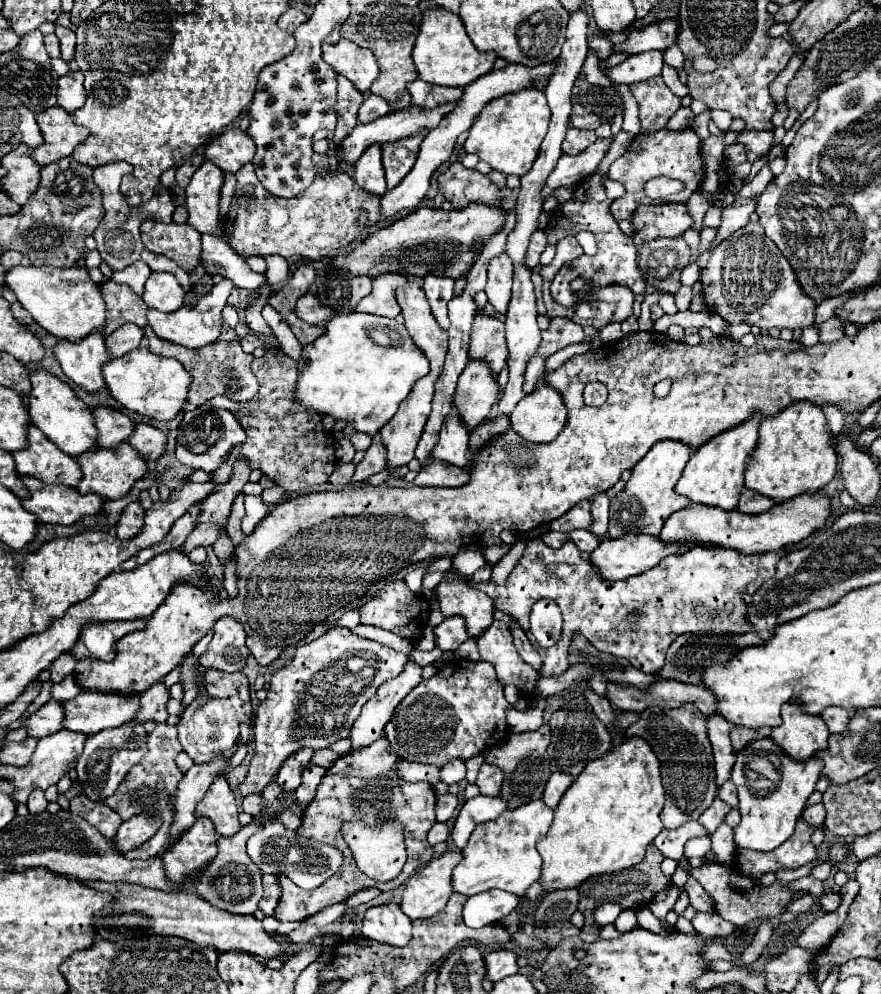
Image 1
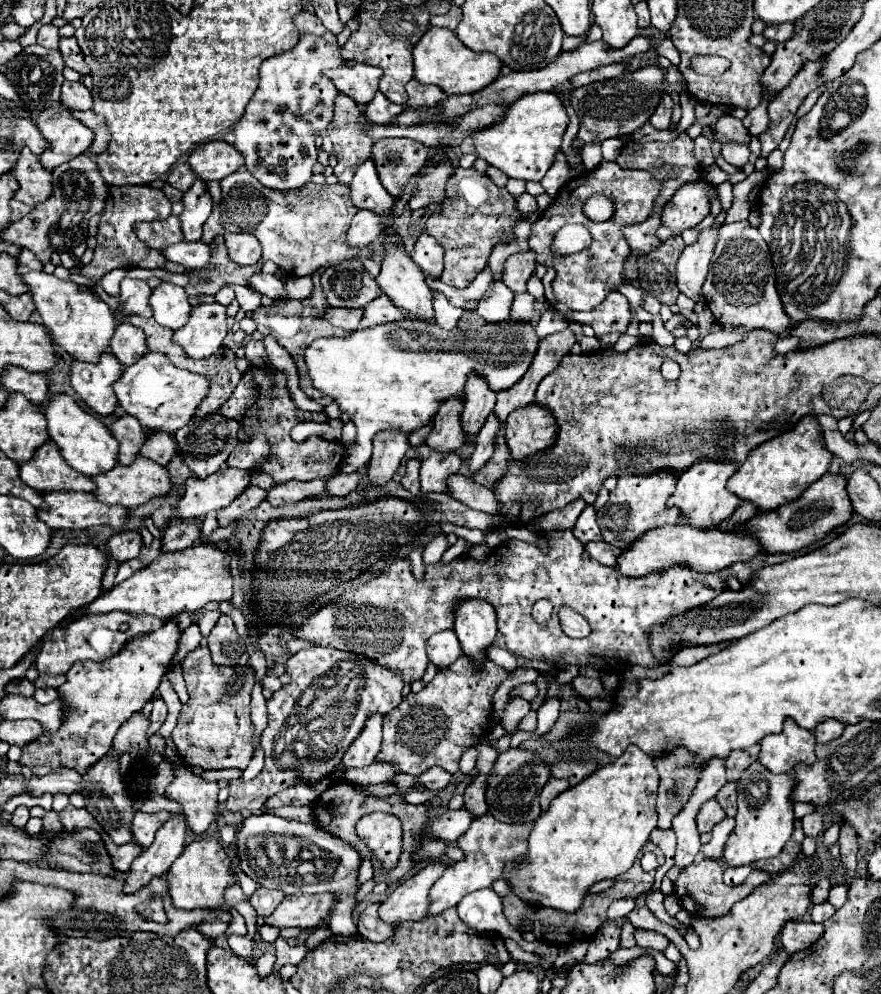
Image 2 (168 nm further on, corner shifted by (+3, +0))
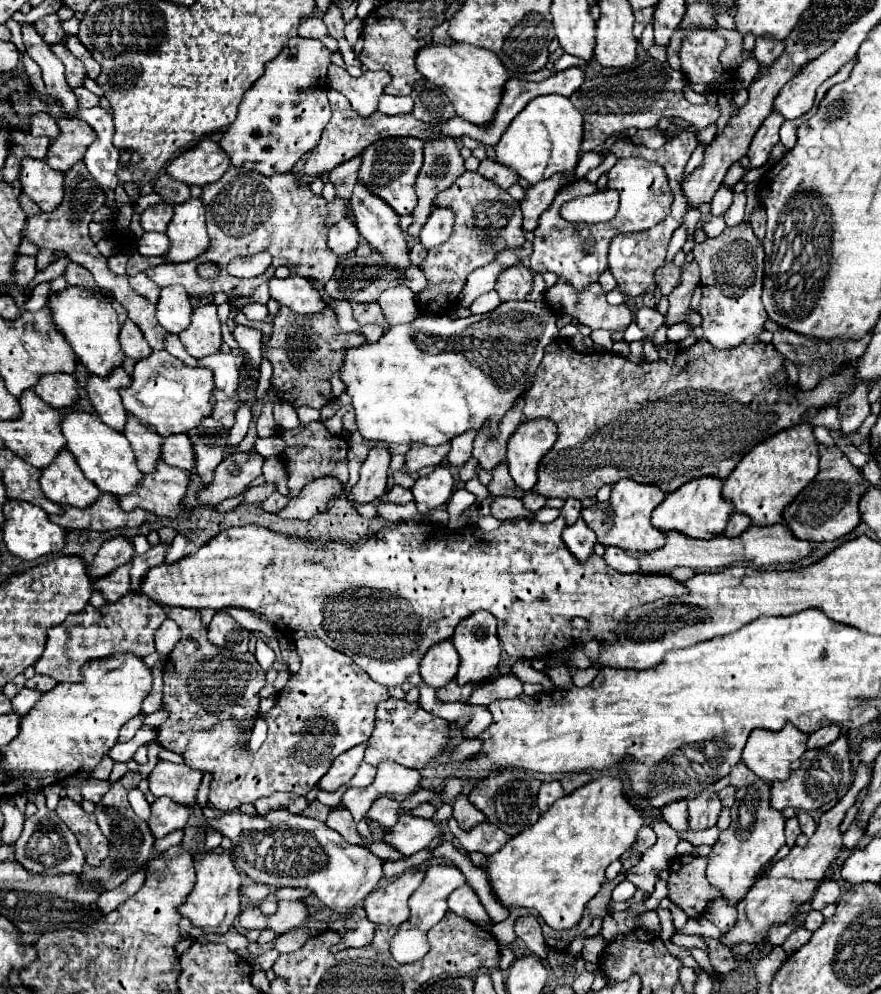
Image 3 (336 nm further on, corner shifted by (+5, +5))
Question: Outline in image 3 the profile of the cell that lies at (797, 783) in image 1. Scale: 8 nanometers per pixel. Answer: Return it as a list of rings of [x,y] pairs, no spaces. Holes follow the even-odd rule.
[[[760,777],[754,785],[742,787],[736,793],[736,803],[730,809],[732,823],[726,831],[720,833],[712,853],[708,855],[708,881],[718,887],[730,903],[744,899],[746,891],[752,887],[760,869],[774,859],[778,849],[784,845],[784,815],[776,809],[770,809],[770,783]]]

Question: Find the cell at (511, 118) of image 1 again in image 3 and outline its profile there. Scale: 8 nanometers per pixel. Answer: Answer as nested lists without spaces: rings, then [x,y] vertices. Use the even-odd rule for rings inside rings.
[[[540,95],[532,99],[508,125],[502,139],[494,145],[496,161],[514,169],[530,183],[548,179],[554,173],[568,173],[574,179],[582,141],[582,115],[562,95]]]

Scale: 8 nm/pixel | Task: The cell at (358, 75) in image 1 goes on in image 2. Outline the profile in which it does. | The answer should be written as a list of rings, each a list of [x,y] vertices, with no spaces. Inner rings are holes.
[[[358,62],[354,68],[340,66],[336,70],[326,70],[326,76],[334,82],[340,94],[350,96],[356,104],[368,104],[378,92],[378,84],[384,76],[384,70]]]

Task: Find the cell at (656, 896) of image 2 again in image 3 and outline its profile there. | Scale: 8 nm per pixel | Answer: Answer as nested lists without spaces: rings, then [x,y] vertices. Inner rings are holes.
[[[656,817],[652,821],[652,829],[658,835],[658,841],[652,849],[648,849],[642,859],[626,873],[626,879],[632,881],[640,891],[644,891],[646,897],[650,897],[654,893],[656,881],[660,879],[660,871],[670,867],[670,861],[676,857],[676,849],[674,849],[674,829],[670,825],[666,825],[666,821],[662,817]]]

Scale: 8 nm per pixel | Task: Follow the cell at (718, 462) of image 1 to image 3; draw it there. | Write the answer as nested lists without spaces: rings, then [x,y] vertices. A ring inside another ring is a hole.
[[[694,477],[694,481],[688,481],[682,485],[682,489],[676,489],[666,495],[666,499],[654,509],[652,513],[652,525],[660,531],[676,529],[688,537],[712,537],[724,531],[730,513],[734,511],[734,505],[722,497],[724,479],[718,477]]]

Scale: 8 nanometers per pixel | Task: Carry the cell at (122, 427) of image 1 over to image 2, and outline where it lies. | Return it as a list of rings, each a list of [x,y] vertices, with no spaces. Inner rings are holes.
[[[124,414],[114,424],[112,434],[120,442],[120,462],[124,466],[130,466],[136,460],[136,456],[140,454],[146,438],[148,438],[148,432],[140,426],[140,422],[136,418]]]

